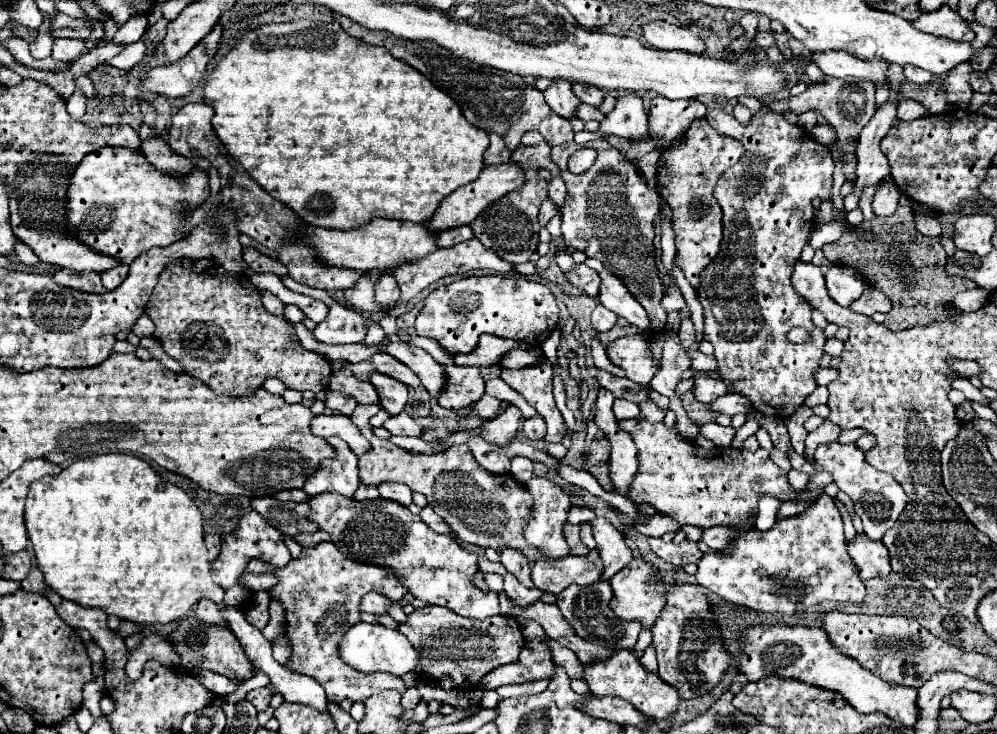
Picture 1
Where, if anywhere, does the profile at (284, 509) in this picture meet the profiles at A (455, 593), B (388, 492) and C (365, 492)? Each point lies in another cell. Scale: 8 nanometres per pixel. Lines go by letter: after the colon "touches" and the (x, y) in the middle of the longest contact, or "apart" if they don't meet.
A: touches (307, 516)
B: apart
C: apart

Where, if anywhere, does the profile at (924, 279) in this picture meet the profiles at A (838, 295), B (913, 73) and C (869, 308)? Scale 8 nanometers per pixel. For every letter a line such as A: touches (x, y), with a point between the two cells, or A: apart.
A: touches (854, 270)
B: apart
C: touches (884, 294)

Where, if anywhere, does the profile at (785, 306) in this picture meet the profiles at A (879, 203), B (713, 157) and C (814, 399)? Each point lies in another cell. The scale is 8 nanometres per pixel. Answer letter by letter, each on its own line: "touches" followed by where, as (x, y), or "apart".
A: apart
B: touches (714, 195)
C: touches (809, 394)

